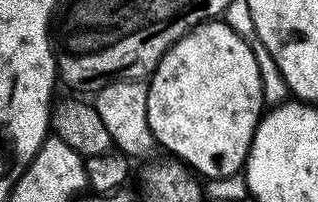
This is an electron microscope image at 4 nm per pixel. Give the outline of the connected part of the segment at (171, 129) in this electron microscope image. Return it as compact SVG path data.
M221 20L203 22L178 38L167 49L147 82L147 119L156 143L164 146L168 155L174 156L196 175L207 180L238 174L244 169L255 129L264 113L261 72L257 72L257 60L249 44L245 44L245 40L241 40L241 36L237 36L237 32L233 32L233 28Z

